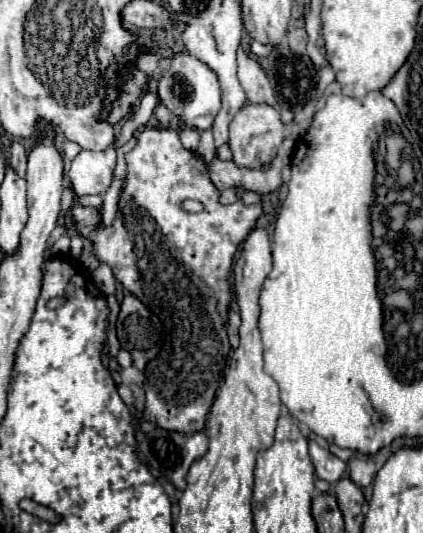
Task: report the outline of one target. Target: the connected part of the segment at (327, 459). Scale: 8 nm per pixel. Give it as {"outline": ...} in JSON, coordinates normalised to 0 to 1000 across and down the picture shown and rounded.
{"outline":[[[730,827],[730,854],[735,854],[740,876],[745,876],[745,891],[754,899],[768,899],[778,906],[806,899],[806,891],[816,884],[816,869],[801,857],[792,857],[783,846],[754,839],[745,827]]]}

